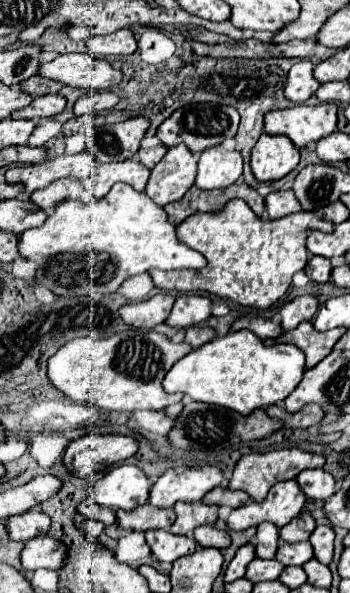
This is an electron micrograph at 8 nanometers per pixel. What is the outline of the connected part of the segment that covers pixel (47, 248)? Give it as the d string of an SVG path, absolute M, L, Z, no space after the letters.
M121 182L101 200L91 200L87 204L65 200L57 204L43 226L29 228L21 234L19 254L37 262L35 282L51 288L51 292L63 298L91 292L115 292L123 280L151 268L199 270L195 266L205 266L203 254L177 238L175 226L169 222L164 208L143 192Z

